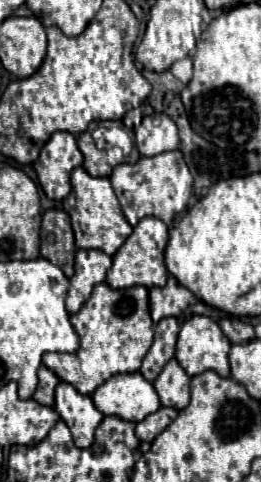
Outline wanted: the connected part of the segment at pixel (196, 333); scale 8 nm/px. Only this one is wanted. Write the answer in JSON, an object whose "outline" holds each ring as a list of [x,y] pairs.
{"outline":[[[193,315],[179,331],[175,359],[189,377],[209,369],[221,377],[229,377],[229,347],[231,343],[215,321]]]}

